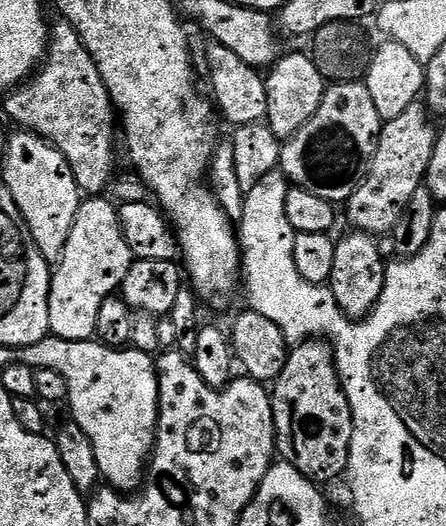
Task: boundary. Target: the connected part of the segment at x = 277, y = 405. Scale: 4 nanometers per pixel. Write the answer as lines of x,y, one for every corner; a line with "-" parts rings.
309,339
300,342
299,345
291,346
288,358
286,359
286,367
282,367
282,375
278,375
278,379
271,386
272,394
272,410
274,411
274,427
276,428
276,452
283,460
301,473
304,477
309,477
317,483
325,483
324,481
332,481
335,477
343,478
345,476
348,460
350,459
350,443
354,435
354,419
350,411
350,399
346,399
346,391
340,382
340,376
336,370
336,356
332,350
331,344
323,339

